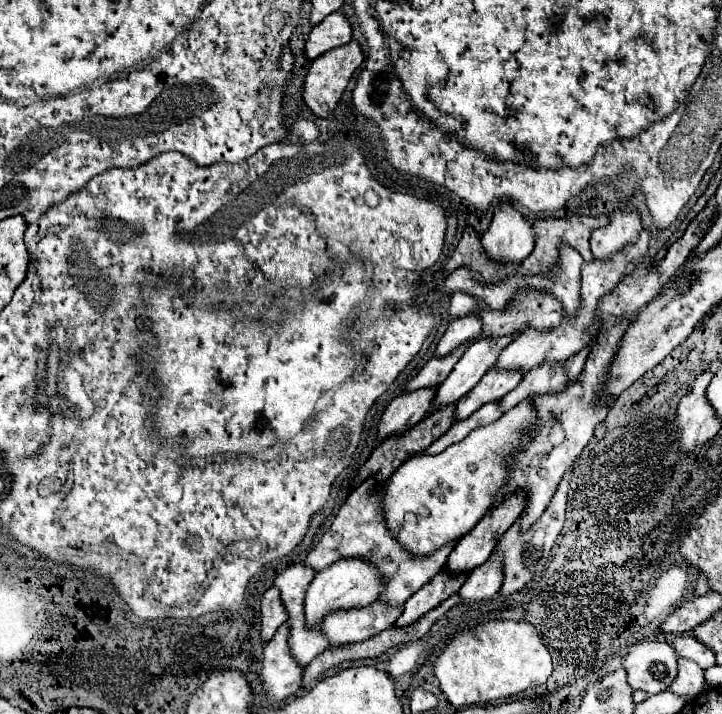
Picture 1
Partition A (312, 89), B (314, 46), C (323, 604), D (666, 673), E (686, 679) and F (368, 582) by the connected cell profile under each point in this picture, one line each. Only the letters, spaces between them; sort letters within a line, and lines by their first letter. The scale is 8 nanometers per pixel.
A
B
C F
D
E

